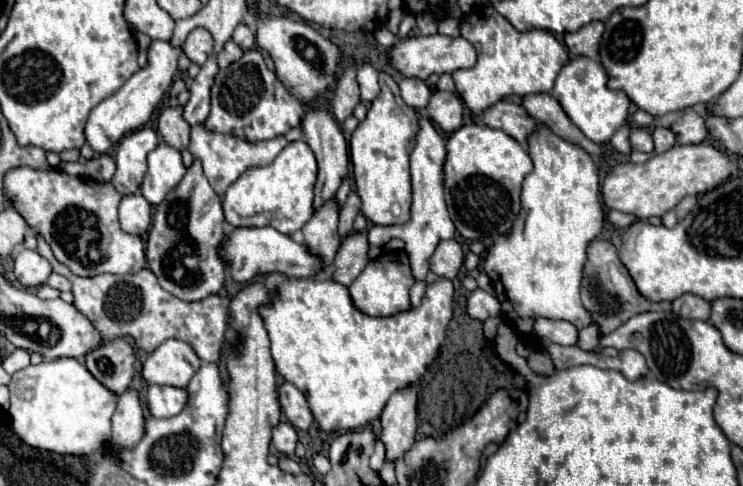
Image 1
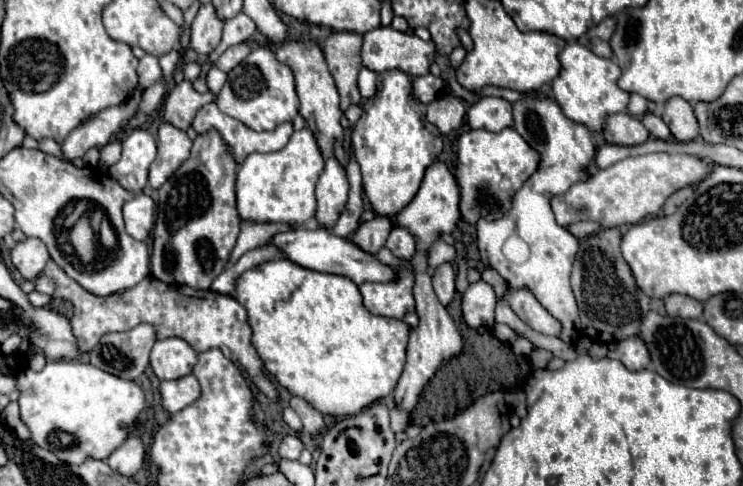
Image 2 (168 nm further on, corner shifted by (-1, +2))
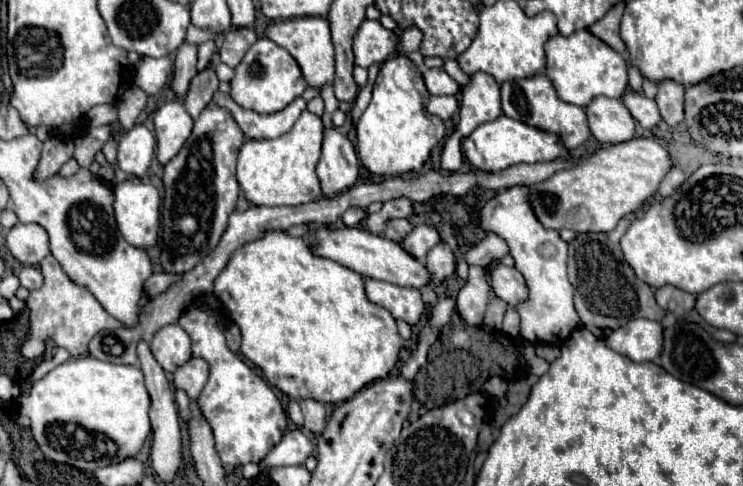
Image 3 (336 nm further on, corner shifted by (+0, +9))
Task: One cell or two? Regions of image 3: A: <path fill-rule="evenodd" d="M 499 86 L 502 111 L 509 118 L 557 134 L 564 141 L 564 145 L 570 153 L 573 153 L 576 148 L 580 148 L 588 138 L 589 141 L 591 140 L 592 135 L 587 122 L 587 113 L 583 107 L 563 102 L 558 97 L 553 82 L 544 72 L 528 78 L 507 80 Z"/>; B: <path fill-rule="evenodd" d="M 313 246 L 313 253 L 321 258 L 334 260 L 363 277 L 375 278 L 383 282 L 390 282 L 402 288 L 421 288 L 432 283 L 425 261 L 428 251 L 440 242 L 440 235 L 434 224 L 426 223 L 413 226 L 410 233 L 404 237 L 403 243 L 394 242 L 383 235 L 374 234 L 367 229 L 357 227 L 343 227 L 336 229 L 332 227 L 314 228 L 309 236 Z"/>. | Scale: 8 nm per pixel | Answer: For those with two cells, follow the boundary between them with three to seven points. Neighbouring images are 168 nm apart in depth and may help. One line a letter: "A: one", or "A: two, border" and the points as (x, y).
A: one
B: two, border (402, 244), (413, 257), (424, 263)

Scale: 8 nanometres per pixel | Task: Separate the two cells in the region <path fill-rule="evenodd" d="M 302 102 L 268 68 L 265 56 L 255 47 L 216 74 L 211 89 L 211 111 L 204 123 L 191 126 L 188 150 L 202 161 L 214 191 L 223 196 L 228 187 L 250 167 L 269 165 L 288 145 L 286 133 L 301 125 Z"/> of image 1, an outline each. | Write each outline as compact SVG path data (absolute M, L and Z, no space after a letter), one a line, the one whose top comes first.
M255 47L216 74L211 89L211 111L203 125L211 131L258 142L285 136L293 127L300 126L305 108L279 81L275 70L268 68L264 53Z
M199 123L191 126L190 142L188 150L194 158L202 161L204 175L206 175L214 191L218 195L223 196L228 187L250 167L260 167L261 165L269 165L272 160L288 145L288 141L284 136L274 137L264 141L250 142L240 136L230 135L227 133L219 133L219 131L211 131Z

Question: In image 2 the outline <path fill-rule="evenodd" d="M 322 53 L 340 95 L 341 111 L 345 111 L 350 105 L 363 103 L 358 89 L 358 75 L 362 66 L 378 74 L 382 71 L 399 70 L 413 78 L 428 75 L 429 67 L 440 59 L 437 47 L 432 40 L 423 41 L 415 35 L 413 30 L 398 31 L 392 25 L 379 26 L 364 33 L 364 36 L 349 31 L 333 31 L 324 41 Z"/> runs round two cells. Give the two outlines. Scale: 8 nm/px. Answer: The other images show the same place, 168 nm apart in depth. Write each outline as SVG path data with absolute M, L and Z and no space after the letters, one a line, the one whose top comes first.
M392 25L379 26L377 29L364 33L361 57L363 66L378 74L382 71L399 70L410 78L428 75L429 67L440 59L437 47L432 40L423 41L415 35L413 30L398 31Z
M333 31L324 41L322 53L324 54L329 72L331 72L331 76L335 81L335 86L337 87L340 95L341 111L345 111L350 105L361 105L363 103L360 91L358 89L359 70L363 66L361 57L362 45L363 36L359 33L352 33L349 31Z

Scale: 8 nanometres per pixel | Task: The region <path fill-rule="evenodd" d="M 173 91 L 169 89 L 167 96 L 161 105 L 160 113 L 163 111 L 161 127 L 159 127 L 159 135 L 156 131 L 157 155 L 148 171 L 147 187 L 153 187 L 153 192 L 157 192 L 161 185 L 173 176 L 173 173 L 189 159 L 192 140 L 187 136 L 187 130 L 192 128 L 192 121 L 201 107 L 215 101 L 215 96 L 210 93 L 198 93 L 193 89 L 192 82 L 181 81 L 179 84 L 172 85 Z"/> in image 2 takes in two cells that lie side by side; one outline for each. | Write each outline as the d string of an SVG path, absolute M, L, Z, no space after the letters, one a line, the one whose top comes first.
M181 81L172 85L173 91L169 89L167 96L161 105L160 113L163 111L162 121L170 123L173 127L187 132L192 128L192 121L201 107L215 101L215 96L210 93L198 93L193 89L192 82Z
M161 121L159 135L156 131L157 155L148 171L147 187L157 192L161 185L189 159L192 140L187 132Z

